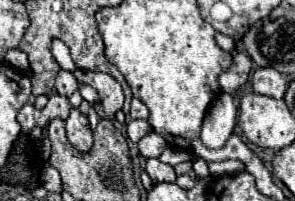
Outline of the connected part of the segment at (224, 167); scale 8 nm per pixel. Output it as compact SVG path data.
M221 161L221 163L209 163L209 171L213 175L229 175L229 173L237 173L243 171L245 165L241 161Z

